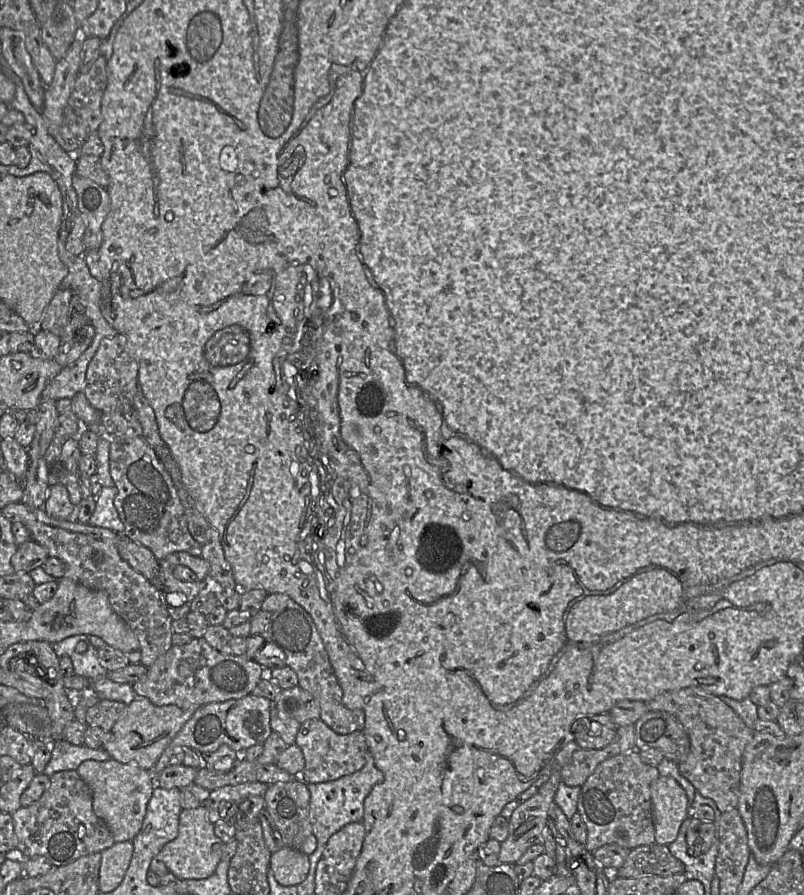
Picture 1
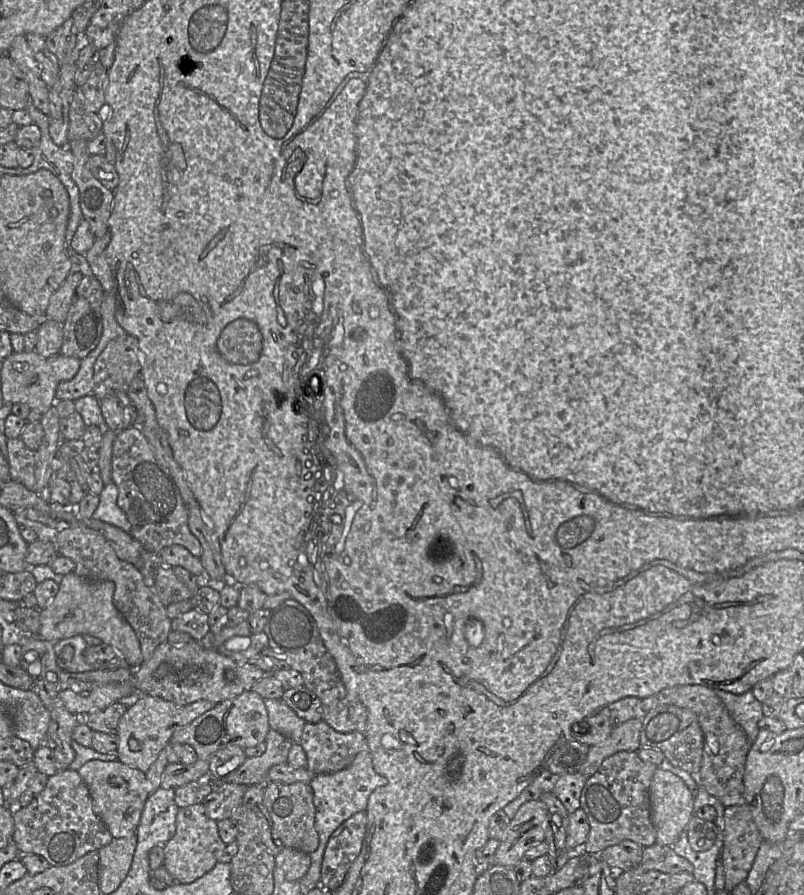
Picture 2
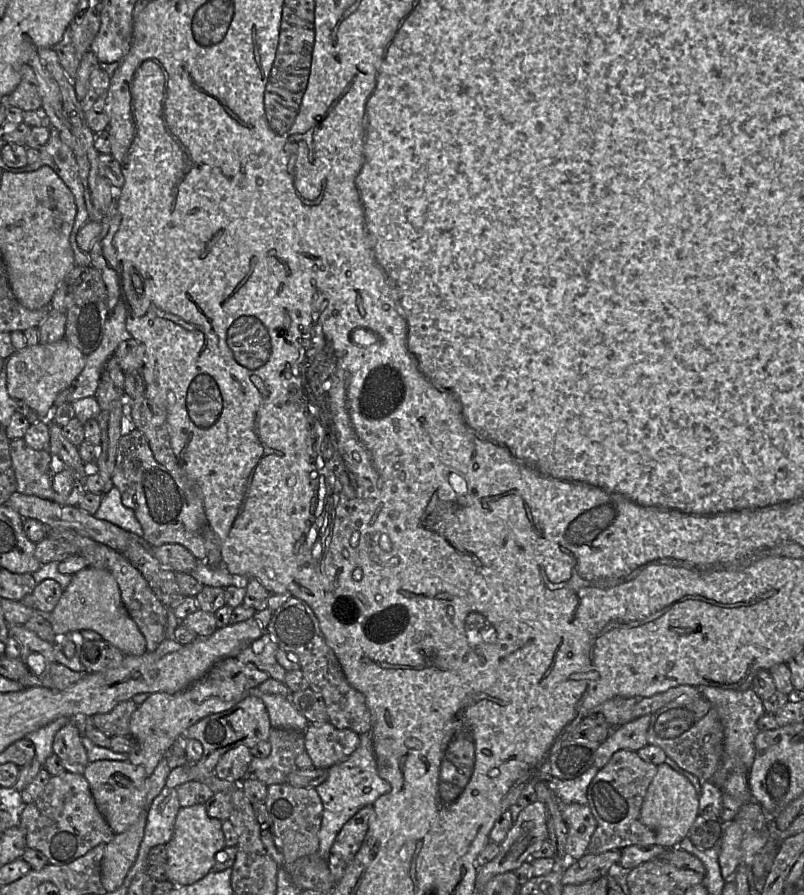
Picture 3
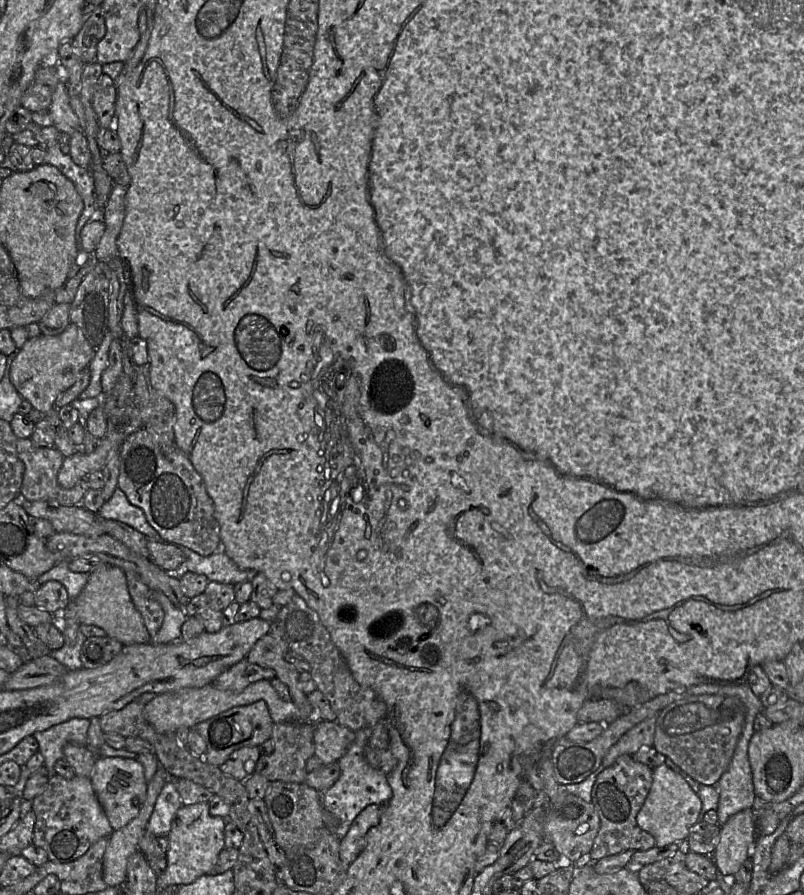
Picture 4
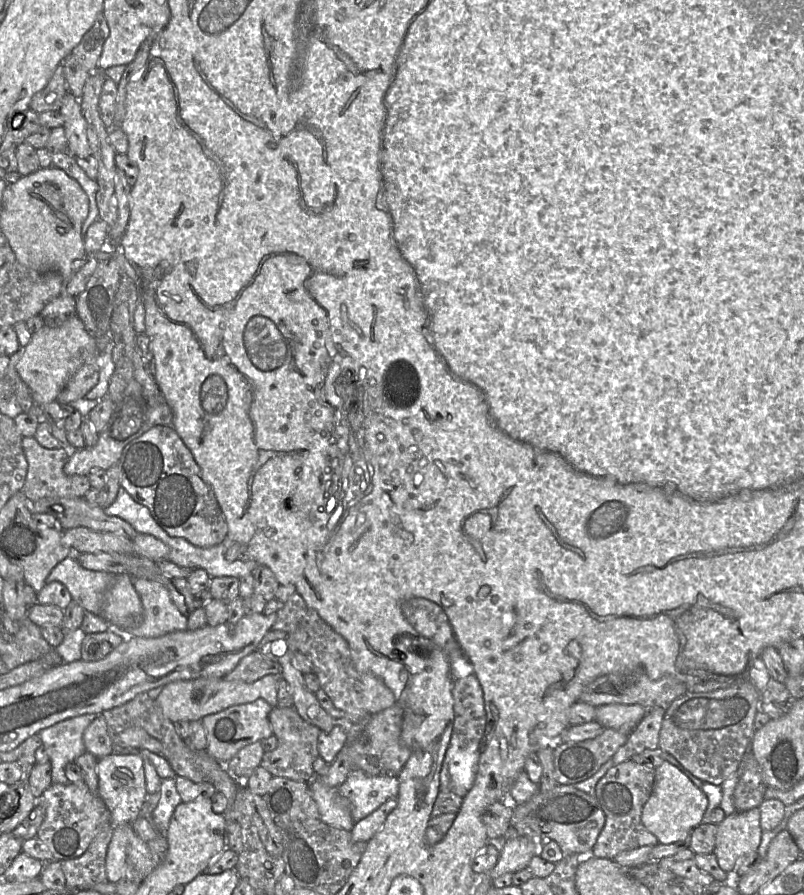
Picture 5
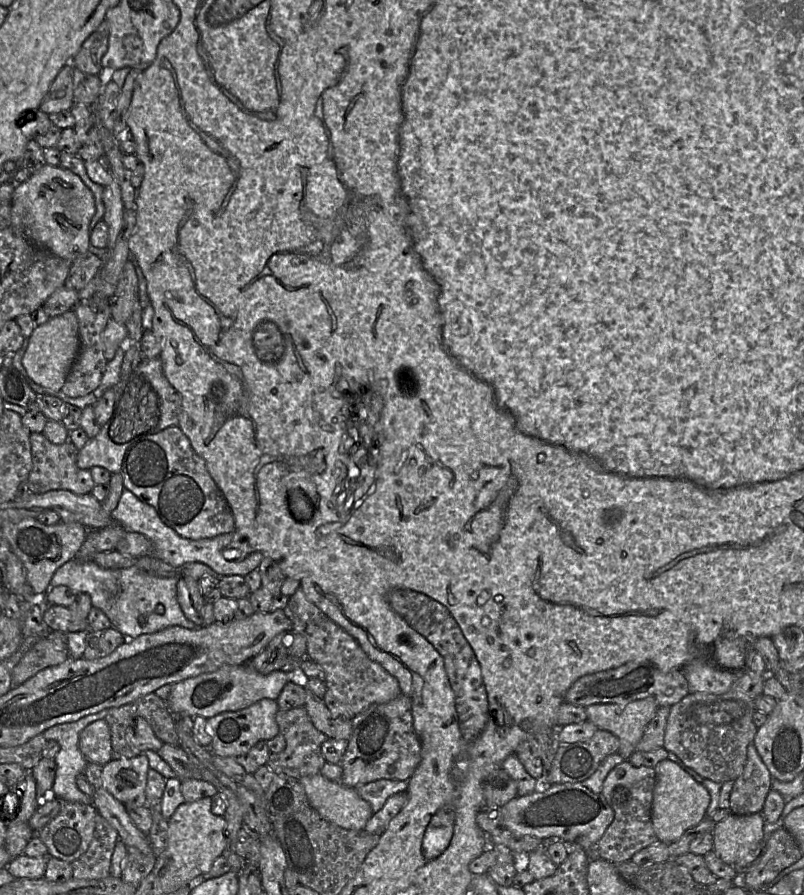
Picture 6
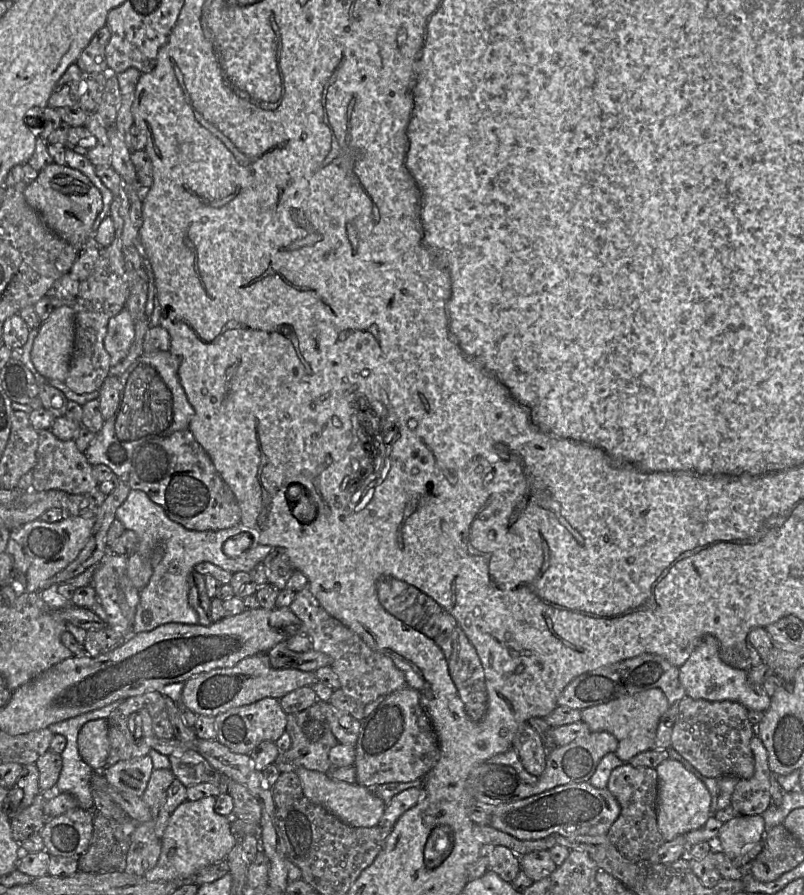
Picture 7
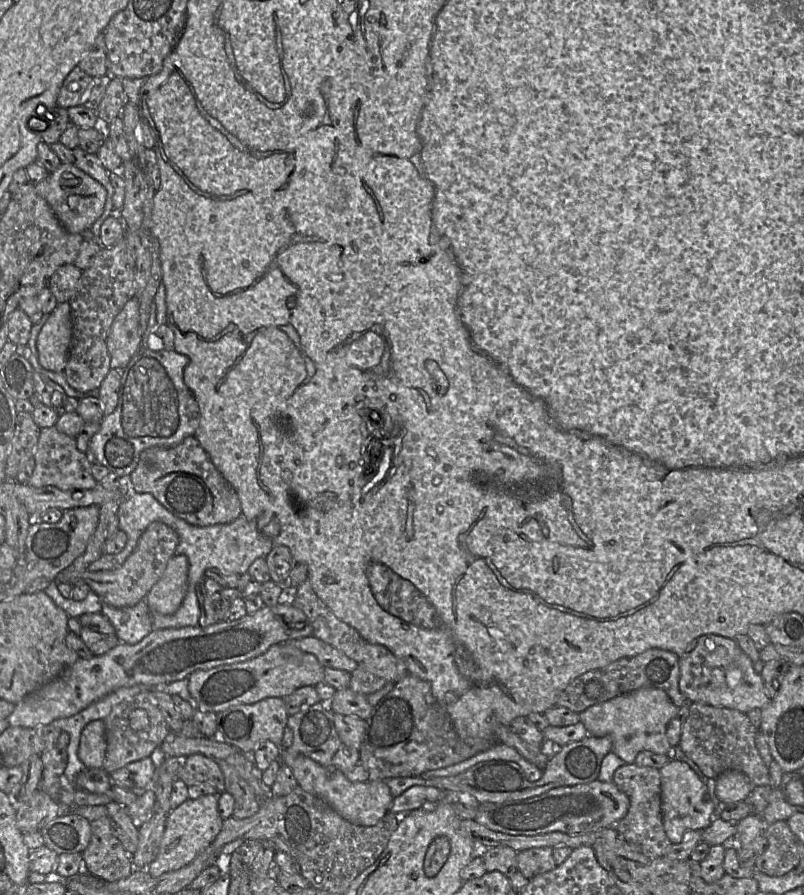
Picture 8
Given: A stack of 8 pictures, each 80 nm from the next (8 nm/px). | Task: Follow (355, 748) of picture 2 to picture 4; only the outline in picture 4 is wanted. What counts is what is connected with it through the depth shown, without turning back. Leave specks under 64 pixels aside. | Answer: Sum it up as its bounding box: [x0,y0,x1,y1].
[314,721,355,765]

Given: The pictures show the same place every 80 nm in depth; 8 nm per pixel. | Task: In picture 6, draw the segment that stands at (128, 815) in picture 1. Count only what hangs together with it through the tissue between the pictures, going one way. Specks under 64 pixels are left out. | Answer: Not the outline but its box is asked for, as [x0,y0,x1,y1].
[102,754,149,804]

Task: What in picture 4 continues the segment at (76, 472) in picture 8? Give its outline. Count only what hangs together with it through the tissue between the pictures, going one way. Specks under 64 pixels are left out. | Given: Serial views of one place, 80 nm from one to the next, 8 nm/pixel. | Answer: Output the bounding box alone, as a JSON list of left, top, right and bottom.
[17,438,90,506]

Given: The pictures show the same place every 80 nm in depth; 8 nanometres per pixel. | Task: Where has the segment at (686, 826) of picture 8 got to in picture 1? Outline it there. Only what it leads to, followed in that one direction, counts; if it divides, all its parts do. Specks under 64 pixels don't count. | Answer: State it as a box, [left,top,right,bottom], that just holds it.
[650,775,688,845]

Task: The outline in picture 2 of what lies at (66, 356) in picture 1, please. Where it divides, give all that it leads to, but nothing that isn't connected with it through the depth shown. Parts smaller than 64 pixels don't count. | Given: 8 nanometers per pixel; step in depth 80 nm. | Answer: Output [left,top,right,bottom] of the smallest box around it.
[62,275,104,359]

